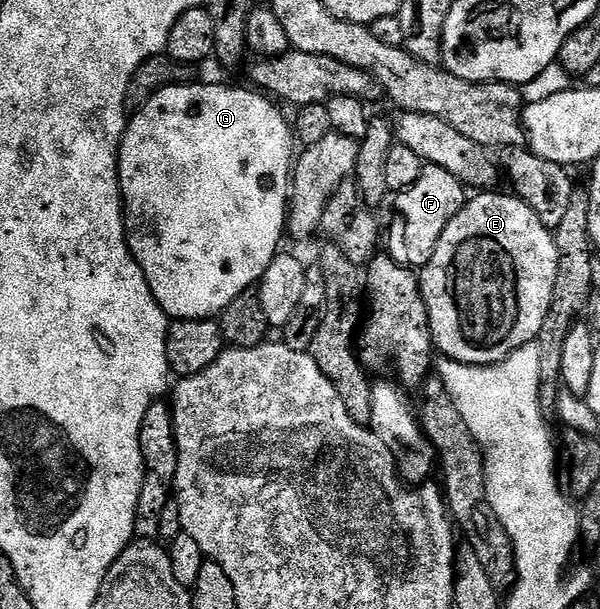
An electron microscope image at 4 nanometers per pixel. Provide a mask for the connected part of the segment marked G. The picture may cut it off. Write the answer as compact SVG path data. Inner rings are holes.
M168 84L158 90L141 108L128 117L125 136L117 152L117 176L121 180L121 199L125 206L125 230L129 248L139 262L149 283L151 294L159 302L165 315L173 320L208 320L220 317L221 312L239 294L250 291L260 281L261 275L271 266L282 247L281 235L287 232L287 209L291 199L291 173L295 163L295 132L291 120L284 116L278 105L268 95L252 87L229 88L224 84Z

